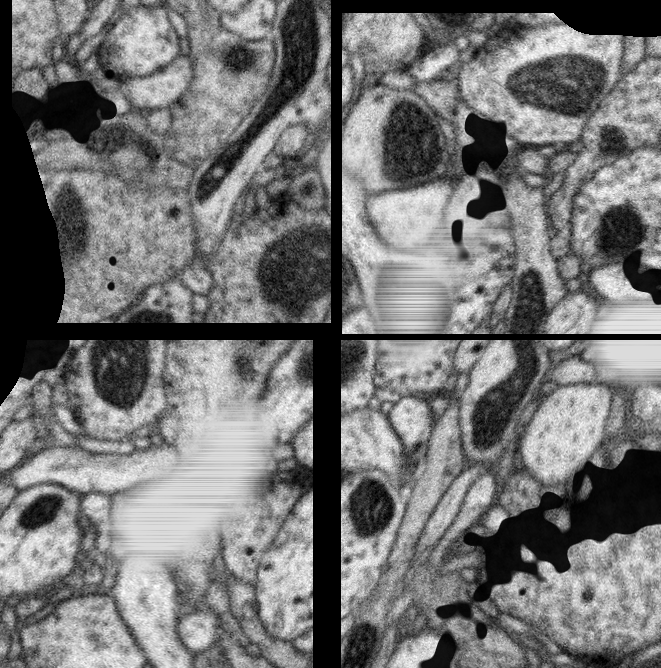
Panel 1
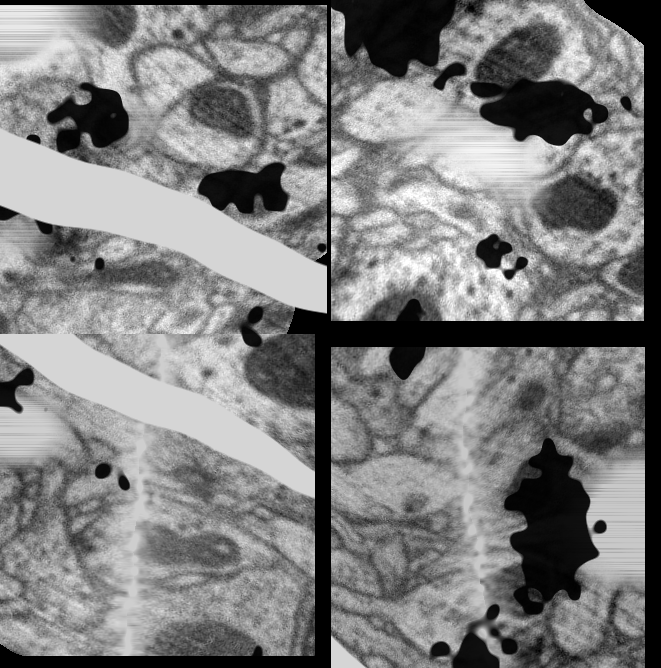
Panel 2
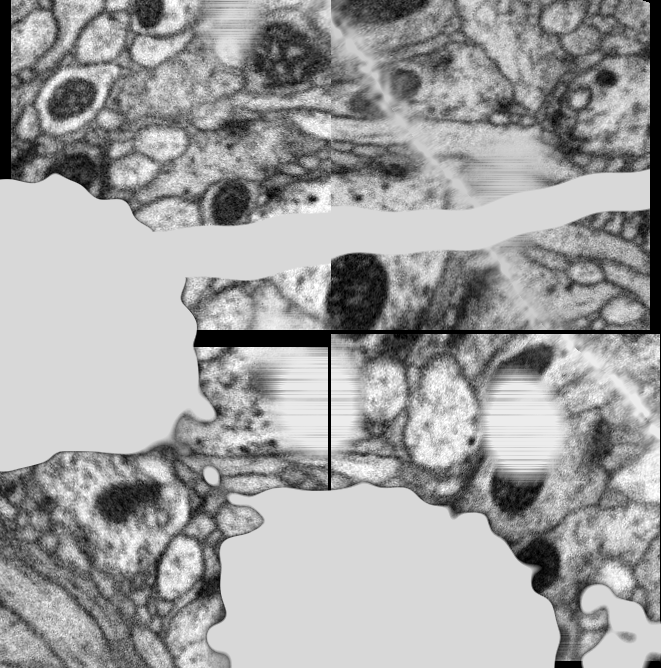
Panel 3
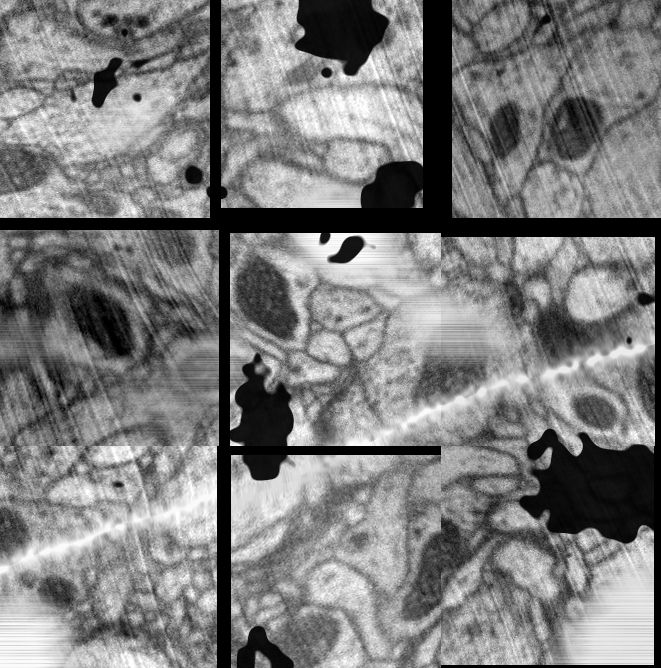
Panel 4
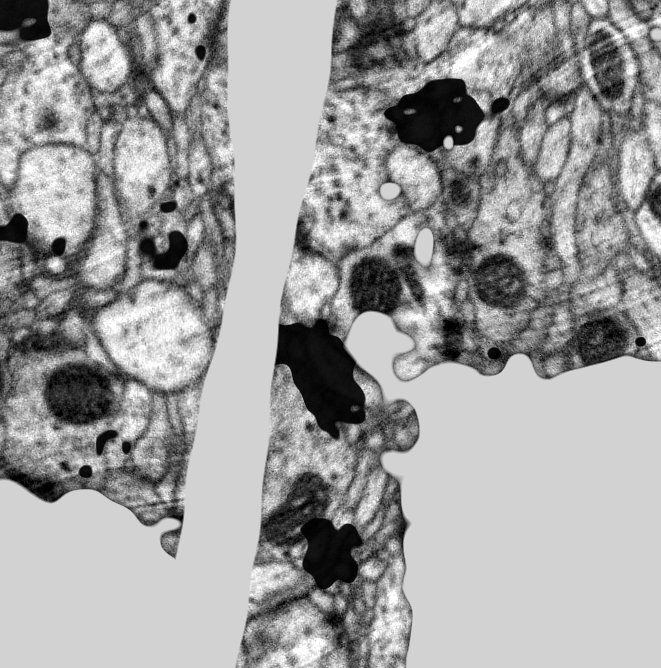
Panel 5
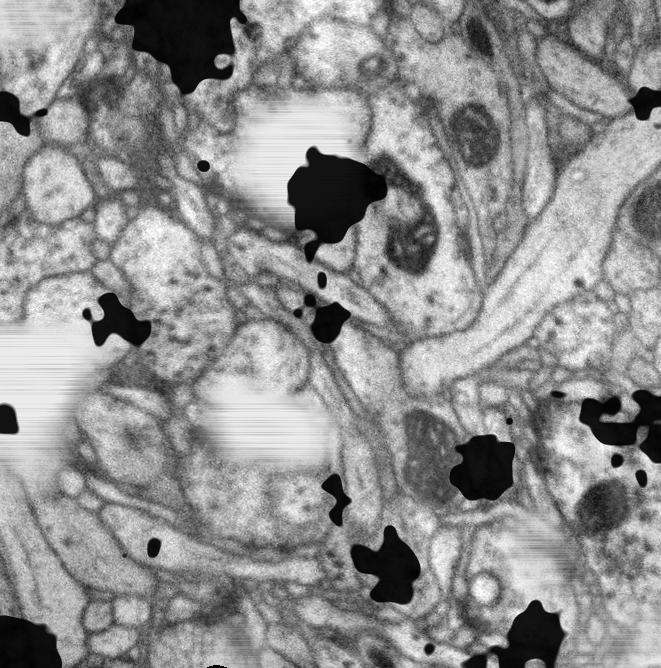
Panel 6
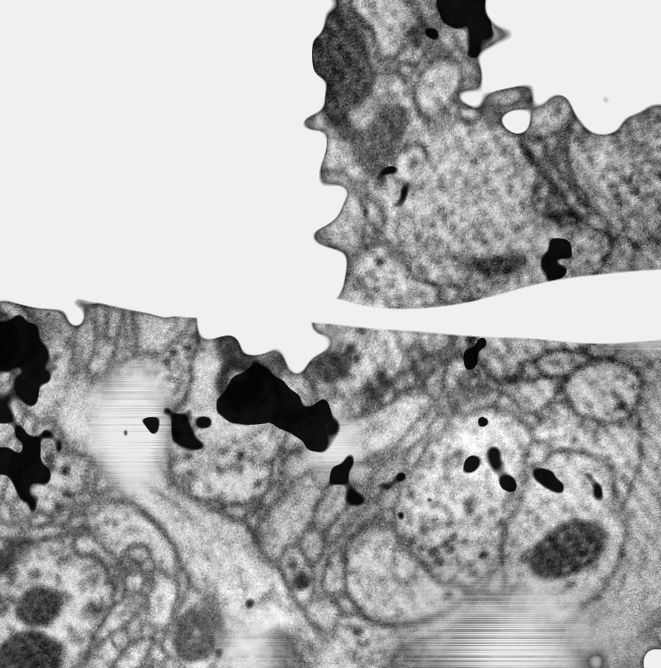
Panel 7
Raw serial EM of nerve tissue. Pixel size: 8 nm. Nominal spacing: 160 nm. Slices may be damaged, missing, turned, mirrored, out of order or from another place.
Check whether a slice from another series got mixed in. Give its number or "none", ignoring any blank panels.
4

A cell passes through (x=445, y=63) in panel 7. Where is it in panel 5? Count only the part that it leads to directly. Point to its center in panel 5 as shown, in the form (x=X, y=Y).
(x=434, y=28)

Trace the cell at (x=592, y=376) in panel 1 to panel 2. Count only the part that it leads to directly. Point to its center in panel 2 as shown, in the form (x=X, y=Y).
(x=419, y=157)

